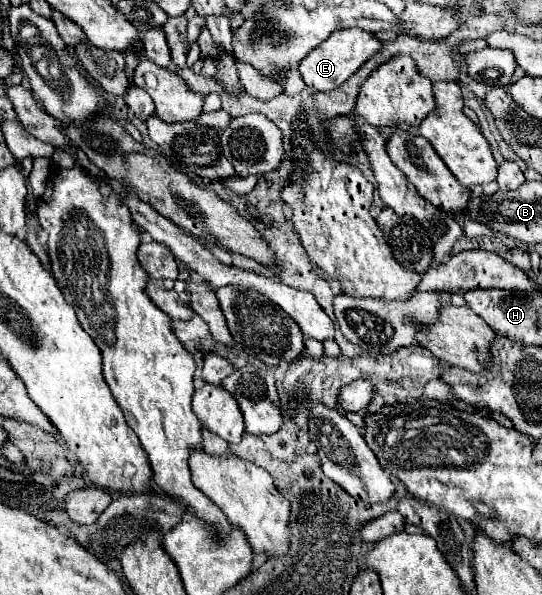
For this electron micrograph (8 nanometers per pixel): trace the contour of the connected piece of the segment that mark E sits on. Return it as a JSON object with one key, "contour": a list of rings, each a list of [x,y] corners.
{"contour":[[[341,29],[333,33],[327,41],[323,41],[319,47],[315,47],[301,63],[299,73],[307,87],[313,87],[317,91],[333,91],[343,81],[347,81],[377,49],[381,47],[381,41],[377,41],[369,31],[363,29]]]}

